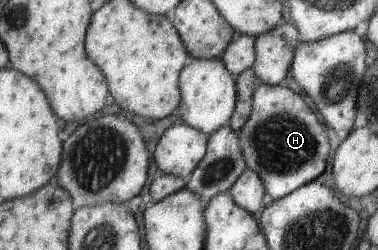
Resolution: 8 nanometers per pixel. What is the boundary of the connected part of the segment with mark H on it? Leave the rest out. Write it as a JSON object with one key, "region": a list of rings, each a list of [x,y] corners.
{"region":[[[252,68],[235,77],[235,88],[236,103],[227,124],[238,134],[240,153],[247,168],[260,177],[272,201],[324,173],[330,151],[327,132],[300,95],[285,85],[258,82]]]}

